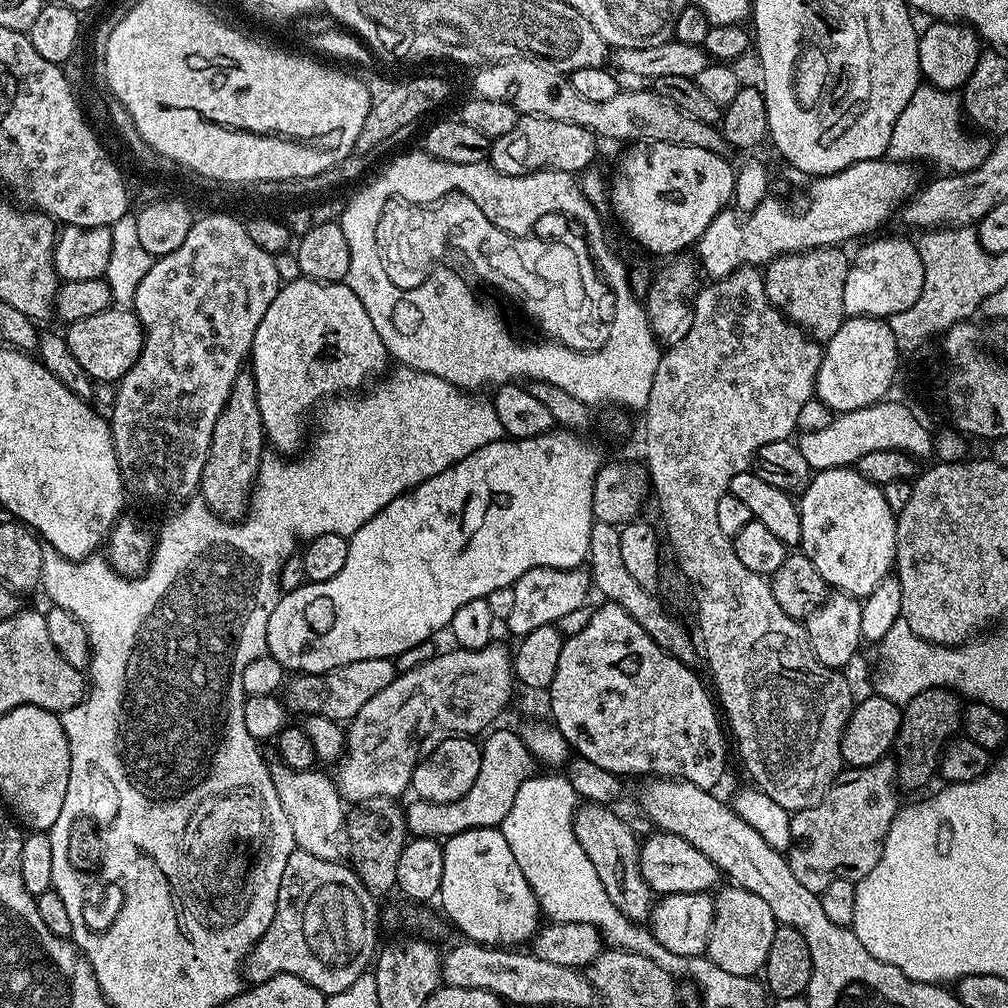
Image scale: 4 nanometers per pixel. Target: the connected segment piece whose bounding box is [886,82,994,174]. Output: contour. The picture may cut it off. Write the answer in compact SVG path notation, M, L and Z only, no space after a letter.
M927 82L921 83L910 102L906 102L906 110L898 114L898 122L890 134L887 159L901 162L921 160L924 164L940 168L936 170L944 174L974 170L982 162L986 162L994 144L984 134L967 136L963 123L965 124L962 119L962 100L956 92L933 88Z

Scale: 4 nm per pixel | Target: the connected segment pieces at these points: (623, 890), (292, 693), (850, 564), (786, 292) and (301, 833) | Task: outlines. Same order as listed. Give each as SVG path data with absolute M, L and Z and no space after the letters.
M584 802L572 816L574 838L586 850L586 858L594 862L602 886L606 886L606 895L618 910L633 922L644 922L651 917L654 893L649 888L646 878L640 873L640 847L633 825L624 821L609 805Z
M370 658L362 662L350 662L346 666L335 668L319 676L293 675L287 681L282 696L289 709L297 708L308 716L321 716L337 722L347 722L353 720L358 710L362 710L362 706L366 706L366 702L370 702L370 698L374 698L378 690L390 686L390 682L394 682L397 675L392 660Z
M855 467L831 468L830 470L816 472L815 475L809 479L806 490L799 493L798 507L800 509L800 521L802 522L802 534L800 535L799 547L802 549L804 556L810 558L810 562L814 562L814 567L818 570L818 574L822 574L822 578L828 583L829 589L837 592L845 592L848 596L863 598L868 596L870 590L874 590L874 586L878 586L878 582L882 582L885 577L893 571L896 563L897 513L892 512L890 506L886 503L883 487L872 480L862 478L862 474L857 472Z
M829 246L826 248L807 248L805 252L787 252L785 256L776 256L763 269L762 275L764 277L764 285L766 286L766 294L770 298L770 302L776 309L783 312L793 324L797 324L802 331L811 336L817 342L826 342L830 338L834 338L834 334L838 334L838 326L842 326L842 322L846 319L844 315L844 303L842 302L842 290L846 290L846 274L848 273L848 266L850 263L849 253L840 252L839 247Z
M276 762L271 765L274 790L278 790L278 802L286 810L290 831L294 833L297 848L314 854L314 858L343 861L349 855L346 831L346 802L336 789L336 781L321 770L290 770L290 766Z

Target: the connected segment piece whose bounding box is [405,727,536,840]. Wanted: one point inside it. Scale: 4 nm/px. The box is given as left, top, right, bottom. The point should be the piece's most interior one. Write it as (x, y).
(505, 761)

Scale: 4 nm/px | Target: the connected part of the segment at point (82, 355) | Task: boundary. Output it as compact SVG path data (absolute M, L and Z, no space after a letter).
M113 306L102 310L102 314L93 314L90 318L82 318L82 322L67 325L66 339L70 354L78 358L82 370L86 370L92 381L118 382L126 374L126 370L136 364L144 345L144 327L140 325L135 311Z

